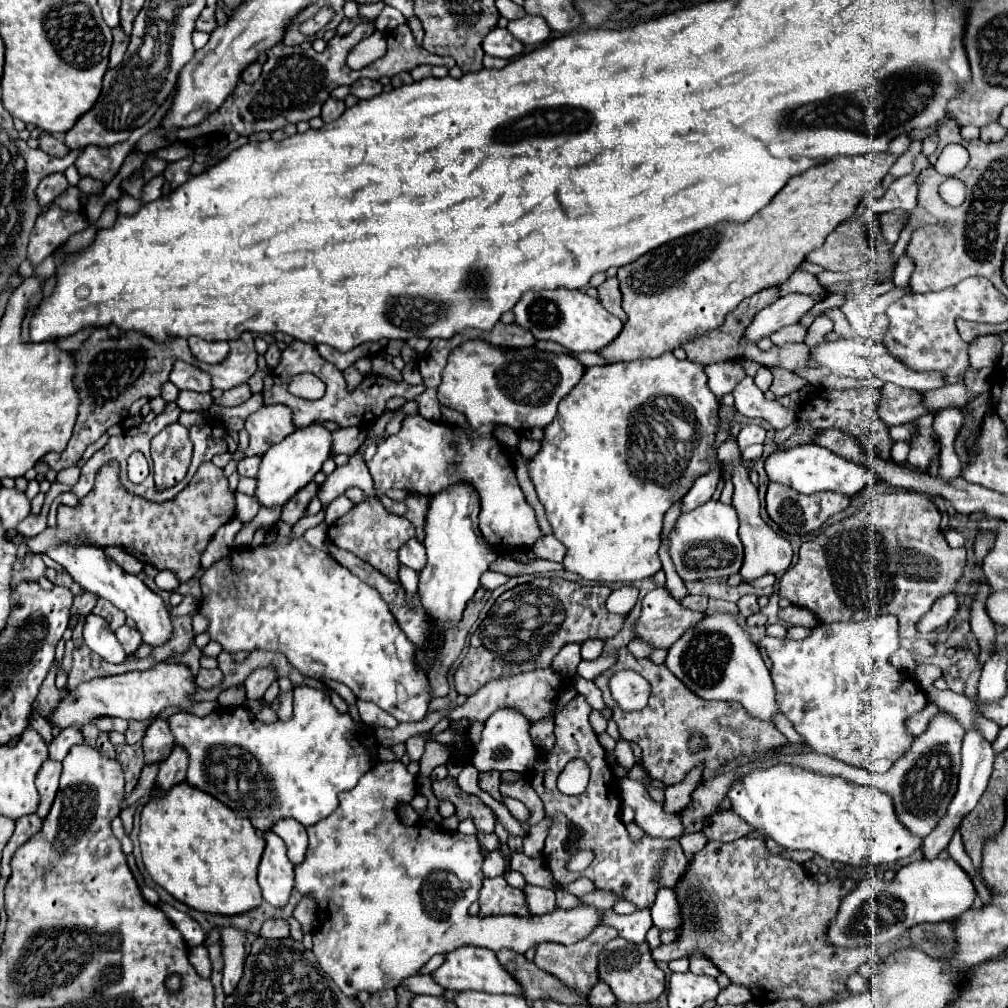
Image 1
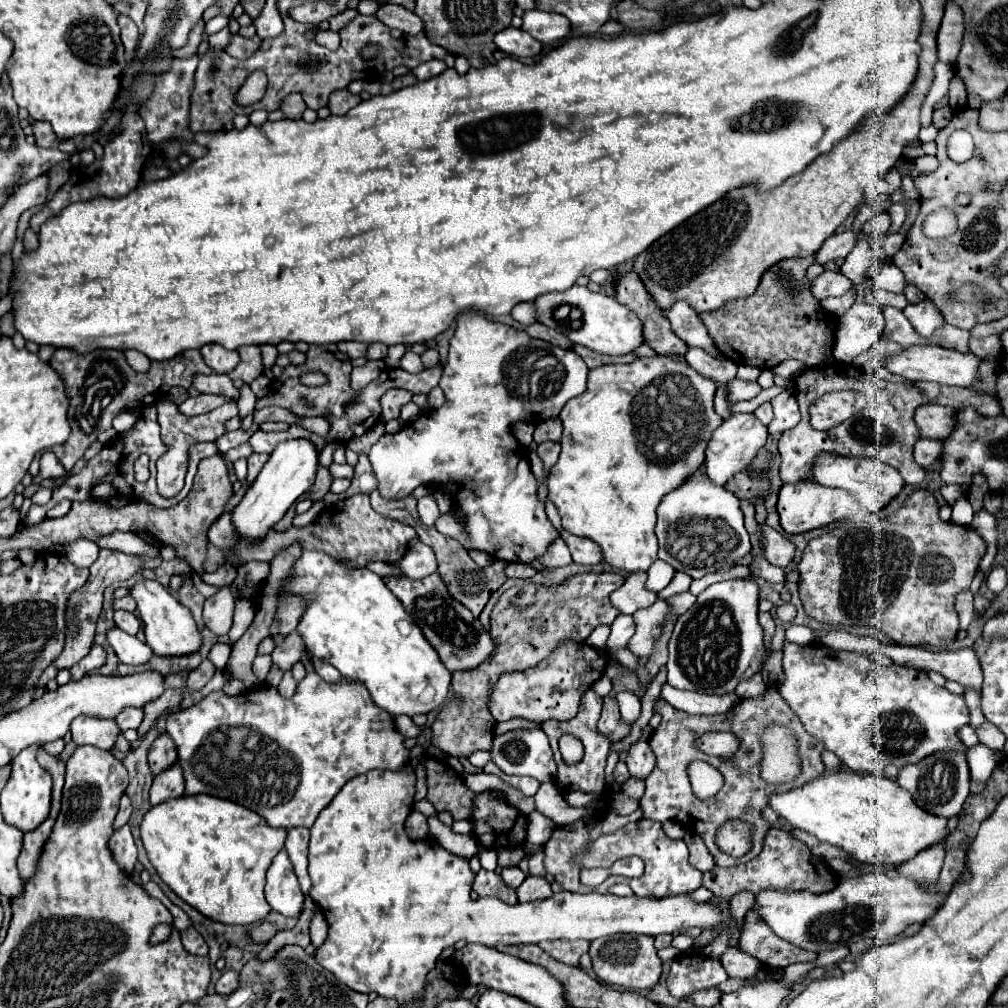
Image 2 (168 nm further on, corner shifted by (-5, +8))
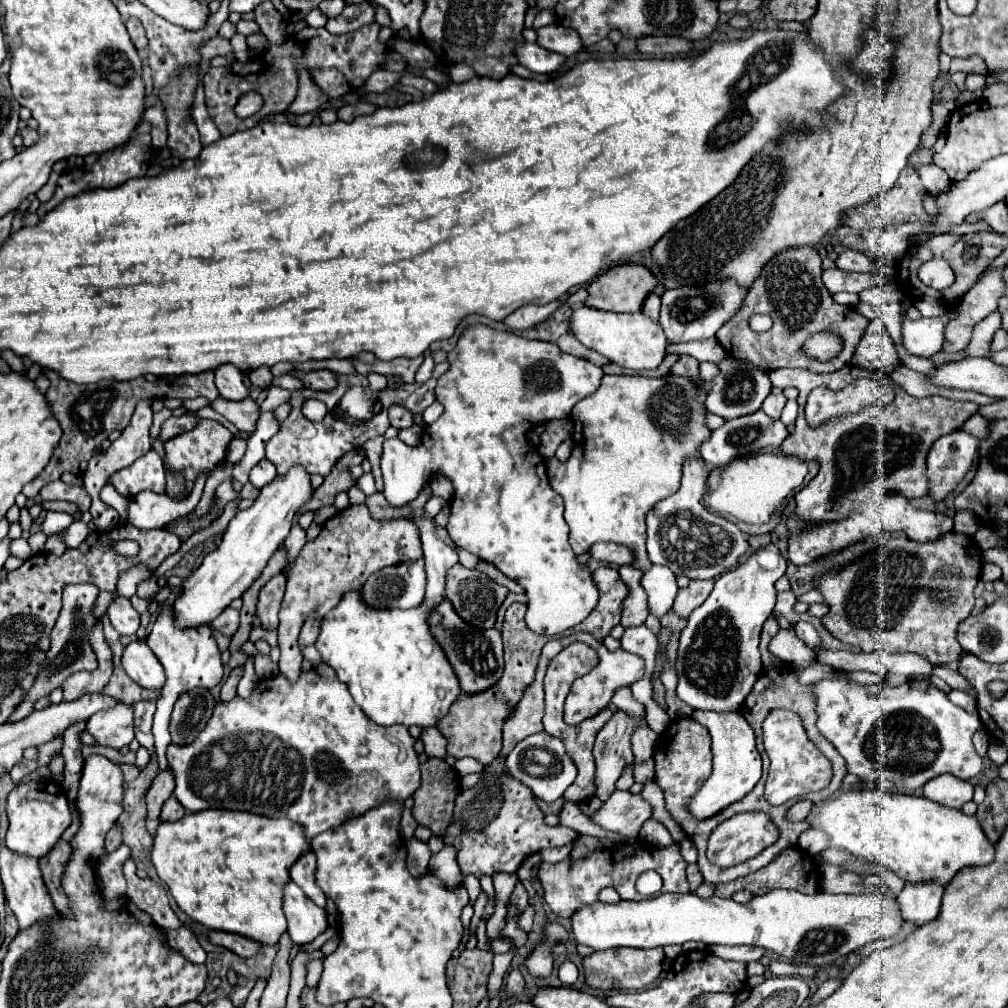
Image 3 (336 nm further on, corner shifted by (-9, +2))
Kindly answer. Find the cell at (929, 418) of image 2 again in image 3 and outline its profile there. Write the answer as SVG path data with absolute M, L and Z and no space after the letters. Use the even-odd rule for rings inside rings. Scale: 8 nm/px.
M973 414L973 416L963 424L963 430L967 430L969 434L973 434L975 438L983 440L983 438L989 436L991 424L993 424L993 422L991 422L989 418L985 418L985 416L981 416L981 414Z

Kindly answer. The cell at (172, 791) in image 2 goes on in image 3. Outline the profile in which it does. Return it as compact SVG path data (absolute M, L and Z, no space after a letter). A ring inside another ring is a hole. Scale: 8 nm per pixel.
M171 796L171 798L165 802L165 806L163 806L161 820L163 820L163 822L177 822L177 820L181 820L185 814L187 814L187 810L183 810L183 806L179 806L179 802L175 802L175 798Z

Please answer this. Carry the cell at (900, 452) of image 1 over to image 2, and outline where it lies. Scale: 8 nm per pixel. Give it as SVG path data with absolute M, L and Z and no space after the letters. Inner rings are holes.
M919 438L913 448L913 458L919 466L929 466L941 456L941 440L923 440Z

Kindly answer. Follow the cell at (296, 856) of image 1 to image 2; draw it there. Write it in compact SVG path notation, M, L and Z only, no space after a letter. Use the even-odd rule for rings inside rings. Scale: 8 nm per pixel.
M287 828L285 848L289 852L289 860L293 862L295 874L299 878L301 890L309 892L309 874L307 874L307 846L309 846L309 828Z

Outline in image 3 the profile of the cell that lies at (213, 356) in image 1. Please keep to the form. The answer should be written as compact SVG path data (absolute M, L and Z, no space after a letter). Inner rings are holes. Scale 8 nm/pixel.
M219 366L219 370L215 370L215 384L219 396L225 400L239 402L249 396L247 386L243 384L243 374L235 370L235 366Z

